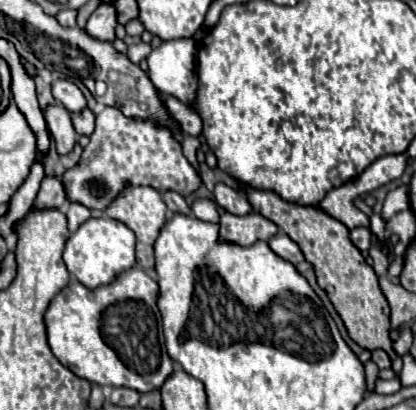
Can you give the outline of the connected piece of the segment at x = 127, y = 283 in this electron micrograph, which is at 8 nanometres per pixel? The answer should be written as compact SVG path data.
M130 268L112 284L96 290L72 280L46 312L48 342L54 356L76 376L100 386L112 386L112 376L124 374L114 386L128 386L140 394L160 390L172 374L174 362L166 352L156 296L160 296L156 280L140 268Z

